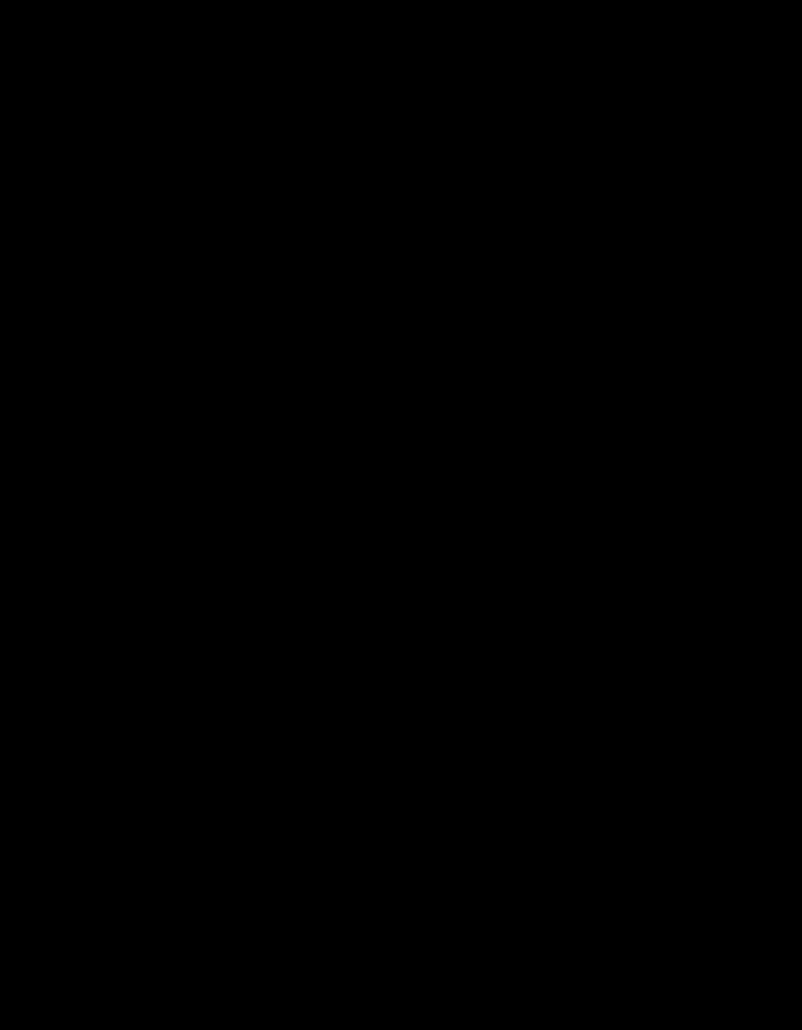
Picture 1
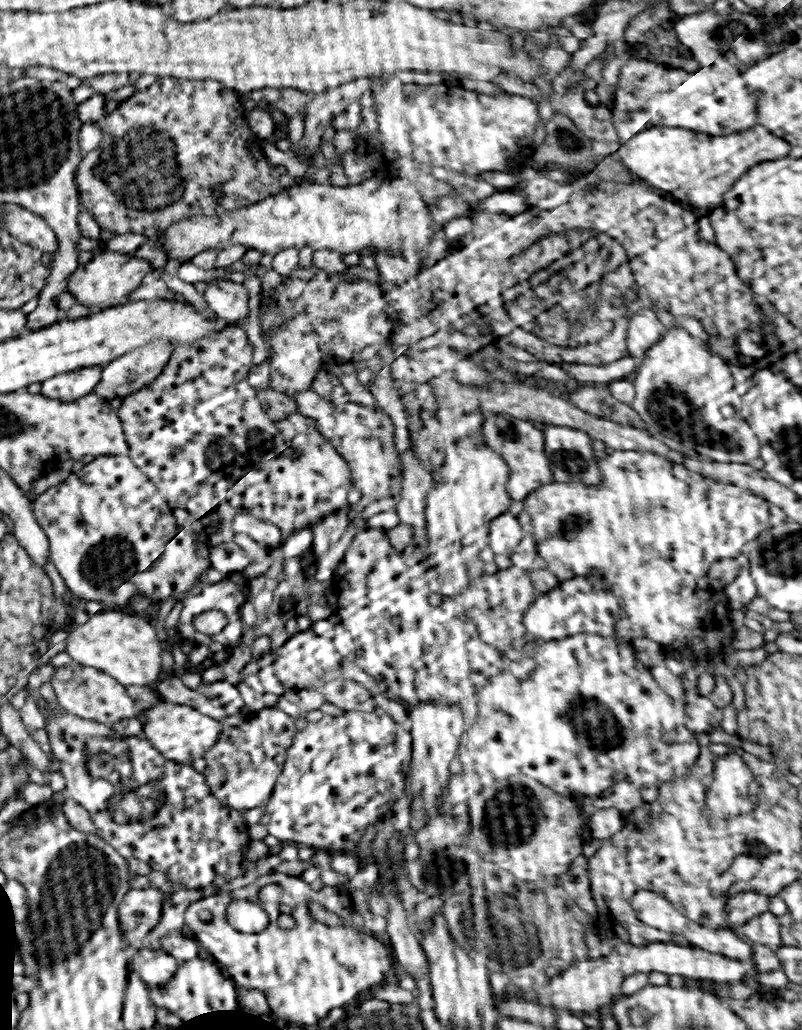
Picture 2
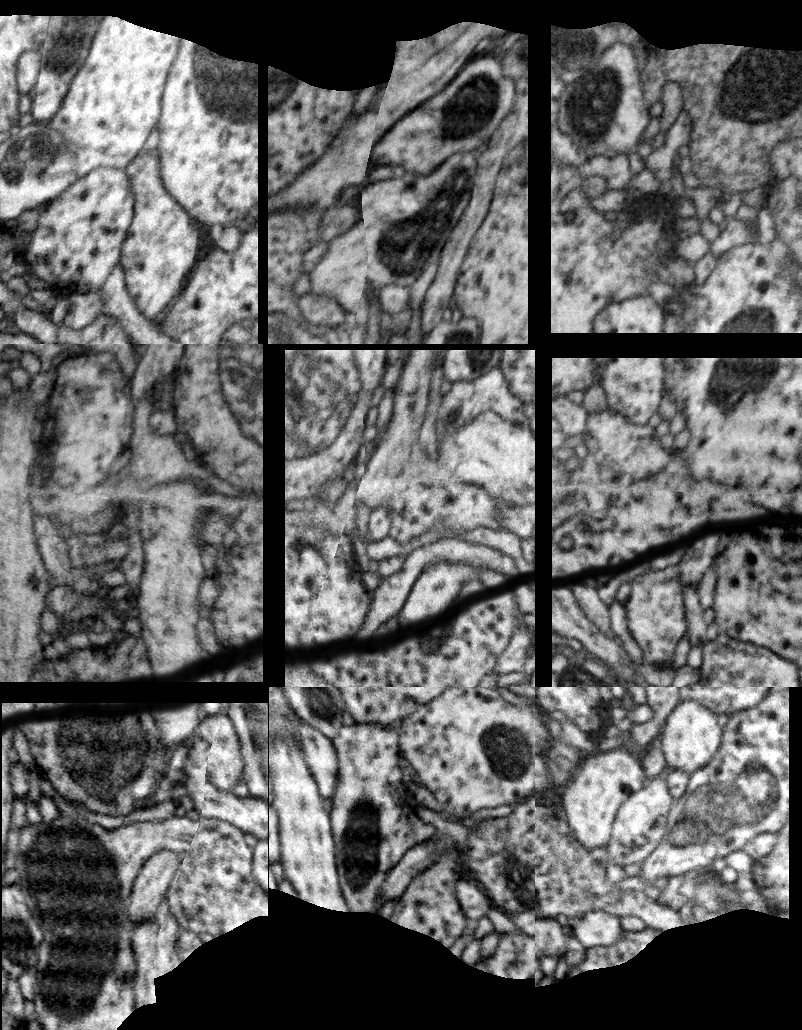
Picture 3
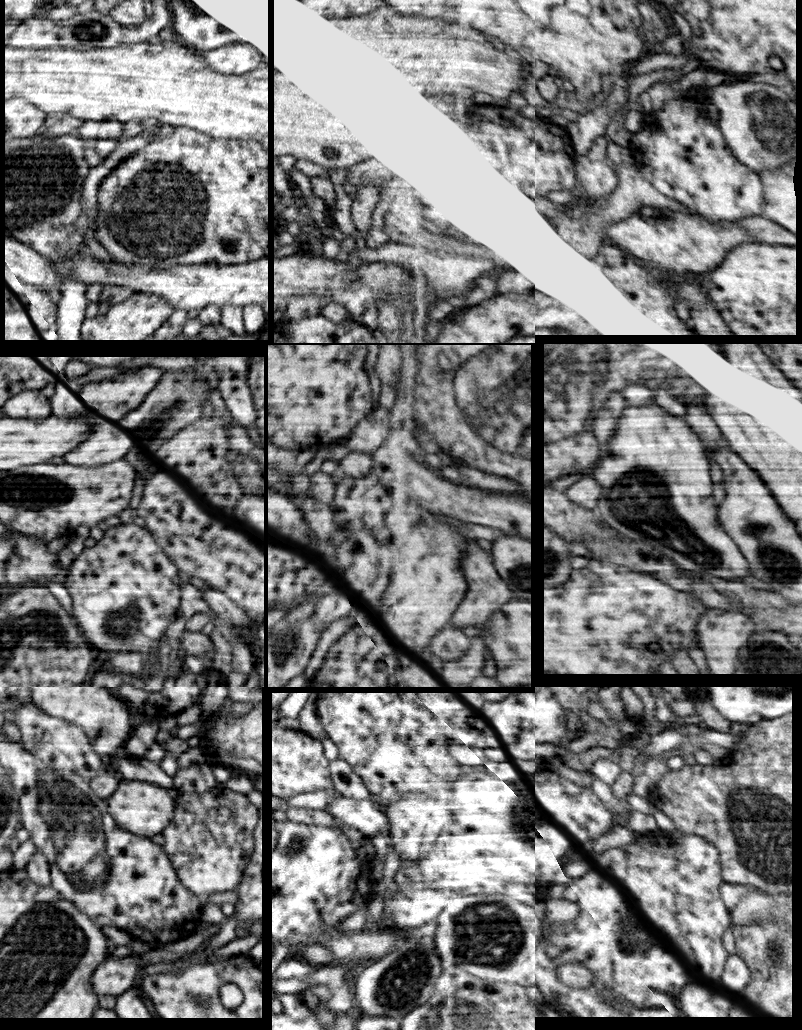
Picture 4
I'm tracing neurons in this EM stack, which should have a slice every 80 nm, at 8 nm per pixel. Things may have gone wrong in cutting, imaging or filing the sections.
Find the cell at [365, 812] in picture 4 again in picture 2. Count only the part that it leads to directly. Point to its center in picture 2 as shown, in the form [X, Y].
[343, 693]

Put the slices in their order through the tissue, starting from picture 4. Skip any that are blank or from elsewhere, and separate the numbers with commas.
4, 3, 2

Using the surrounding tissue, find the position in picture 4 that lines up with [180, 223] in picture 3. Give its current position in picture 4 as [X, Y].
[707, 264]

